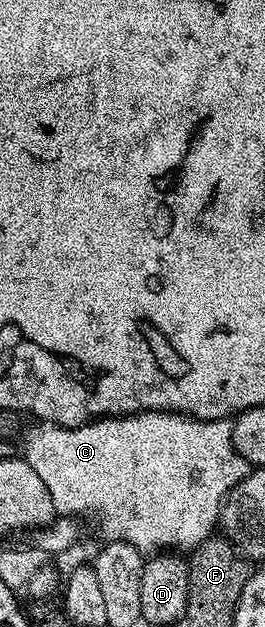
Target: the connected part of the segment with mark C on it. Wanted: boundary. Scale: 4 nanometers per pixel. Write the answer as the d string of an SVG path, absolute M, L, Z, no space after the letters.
M149 412L107 415L71 429L49 423L37 427L25 434L24 459L48 487L55 514L75 519L95 517L106 541L123 541L143 555L194 550L211 536L210 528L219 524L223 501L248 472L247 461L234 449L234 427L229 420L201 421L182 413Z

